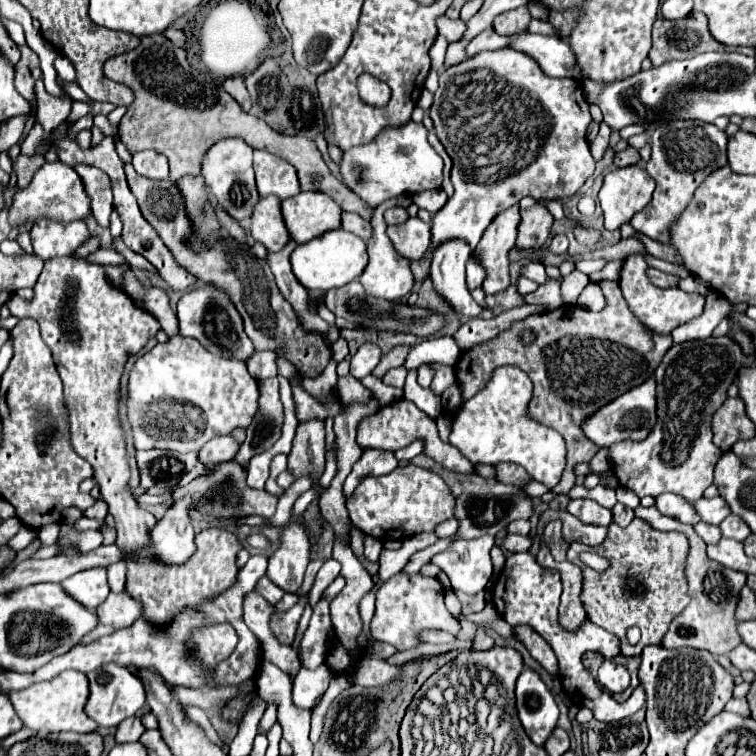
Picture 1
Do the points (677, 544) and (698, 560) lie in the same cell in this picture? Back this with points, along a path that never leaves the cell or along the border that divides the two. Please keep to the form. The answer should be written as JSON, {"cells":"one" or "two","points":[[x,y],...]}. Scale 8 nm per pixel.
{"cells":"two","points":[[636,517],[647,522],[655,530],[682,532],[688,538],[690,547],[685,574],[688,580],[691,601],[685,610],[681,612]]}

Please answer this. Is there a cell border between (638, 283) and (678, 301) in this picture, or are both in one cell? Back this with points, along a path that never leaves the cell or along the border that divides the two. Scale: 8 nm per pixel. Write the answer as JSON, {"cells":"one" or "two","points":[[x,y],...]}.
{"cells":"one","points":[[657,301]]}

